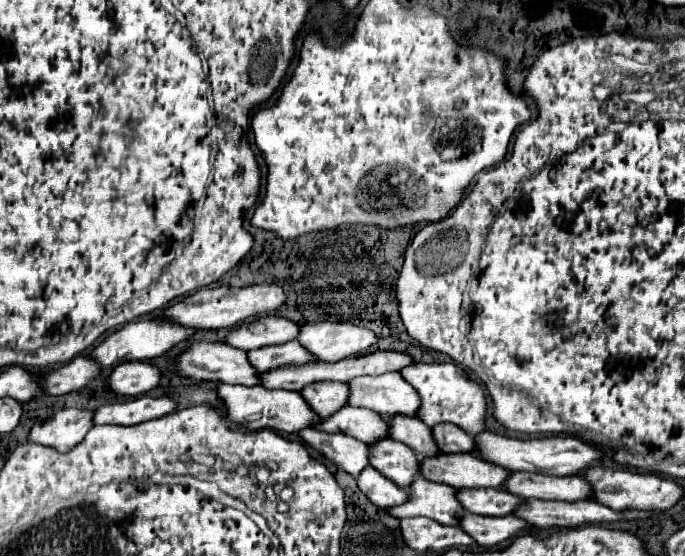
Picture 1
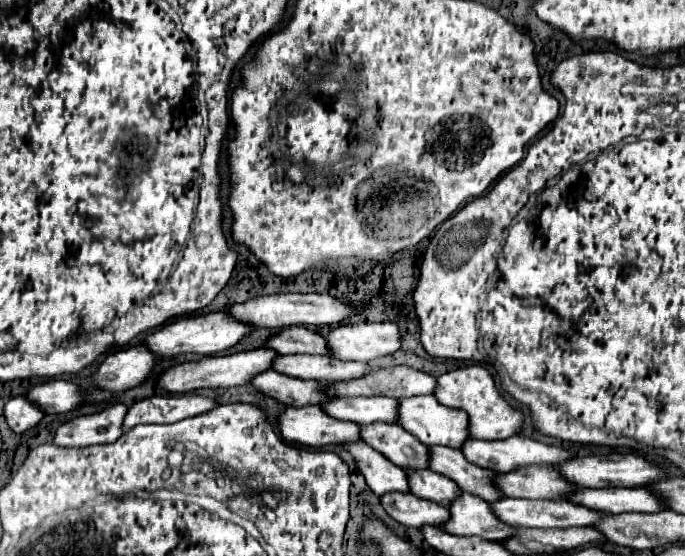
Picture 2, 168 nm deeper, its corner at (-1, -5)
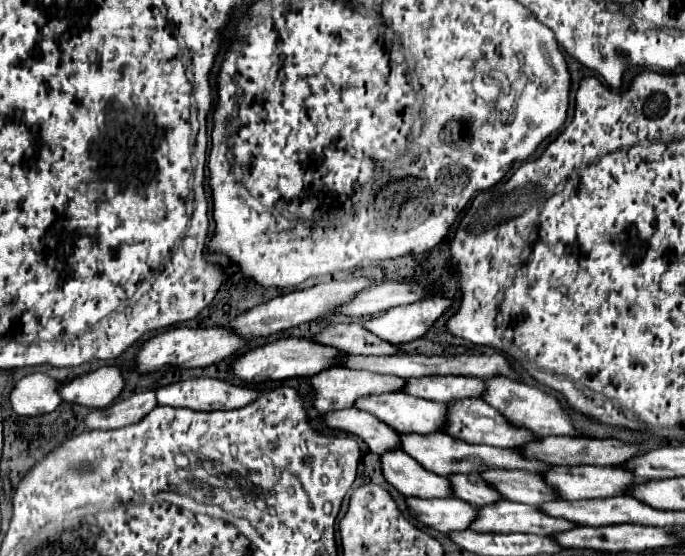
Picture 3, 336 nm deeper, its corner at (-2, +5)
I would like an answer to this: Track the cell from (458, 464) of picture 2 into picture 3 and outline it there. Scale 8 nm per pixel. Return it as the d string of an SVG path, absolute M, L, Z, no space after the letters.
M489 469L481 473L485 481L497 491L517 503L525 505L543 505L547 501L557 501L557 493L545 483L543 477L537 477L537 473L525 473L525 471L507 471L507 469Z

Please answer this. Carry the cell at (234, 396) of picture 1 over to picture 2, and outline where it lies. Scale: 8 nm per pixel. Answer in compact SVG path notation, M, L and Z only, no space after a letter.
M284 407L278 415L278 429L290 443L326 447L346 441L358 441L358 423L338 421L326 415L320 407Z

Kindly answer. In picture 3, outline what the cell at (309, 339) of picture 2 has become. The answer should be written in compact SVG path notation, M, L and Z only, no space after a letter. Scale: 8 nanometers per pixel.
M359 323L329 325L315 337L315 341L343 349L347 355L397 355L401 353L397 345L389 345L381 341L377 335L369 333Z

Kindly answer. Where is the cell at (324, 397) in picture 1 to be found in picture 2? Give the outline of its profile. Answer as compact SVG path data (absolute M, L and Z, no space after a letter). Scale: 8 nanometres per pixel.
M336 397L332 403L324 403L322 409L330 417L370 425L374 421L394 423L396 407L398 401L392 397Z

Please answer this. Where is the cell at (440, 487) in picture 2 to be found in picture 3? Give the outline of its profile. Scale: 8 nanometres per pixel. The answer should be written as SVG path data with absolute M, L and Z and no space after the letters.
M451 475L449 477L451 485L453 485L453 493L455 497L471 503L471 505L491 505L501 501L501 493L497 493L495 487L491 487L489 483L485 483L483 477L477 475Z

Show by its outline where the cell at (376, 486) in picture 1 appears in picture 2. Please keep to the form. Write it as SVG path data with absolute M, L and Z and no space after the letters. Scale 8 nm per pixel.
M390 491L380 497L380 503L394 521L406 527L416 527L416 529L422 525L440 527L448 519L446 507L428 499L418 499L412 493Z

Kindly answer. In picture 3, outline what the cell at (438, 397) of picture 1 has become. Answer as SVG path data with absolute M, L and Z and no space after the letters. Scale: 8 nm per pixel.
M493 377L493 379L487 379L485 381L487 385L487 391L485 391L485 401L489 405L493 405L497 411L501 411L513 425L519 425L519 427L525 427L529 431L533 431L535 435L541 435L541 437L547 437L547 435L581 435L575 425L573 425L573 419L561 411L561 403L557 401L557 397L537 389L537 387L531 387L531 385L525 385L525 383L515 383L511 379L505 379L505 377Z

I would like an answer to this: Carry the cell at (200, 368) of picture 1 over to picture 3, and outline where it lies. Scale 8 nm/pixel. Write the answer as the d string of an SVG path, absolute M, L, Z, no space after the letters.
M327 369L325 373L317 373L315 377L309 377L309 383L313 387L311 391L311 403L319 413L331 413L339 409L351 409L355 407L355 401L369 395L381 395L381 393L401 393L407 385L405 379L395 375L377 375L369 371L353 371L353 369Z

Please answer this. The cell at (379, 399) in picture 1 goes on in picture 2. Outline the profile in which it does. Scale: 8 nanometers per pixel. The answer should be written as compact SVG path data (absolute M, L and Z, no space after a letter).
M416 395L412 399L400 401L400 427L404 427L410 435L420 439L424 445L448 445L460 449L460 445L468 439L468 417L460 409L450 409L436 403L432 395Z

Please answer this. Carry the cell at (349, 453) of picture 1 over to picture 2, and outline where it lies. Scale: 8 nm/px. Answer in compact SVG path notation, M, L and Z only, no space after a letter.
M342 443L340 447L354 457L358 471L366 479L366 485L376 495L382 495L386 491L408 491L406 473L366 443Z

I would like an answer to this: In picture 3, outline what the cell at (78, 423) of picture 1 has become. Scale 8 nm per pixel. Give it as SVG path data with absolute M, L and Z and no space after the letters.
M155 391L137 393L133 397L121 399L105 409L91 411L85 417L87 429L121 429L133 423L139 423L151 409L157 407Z

